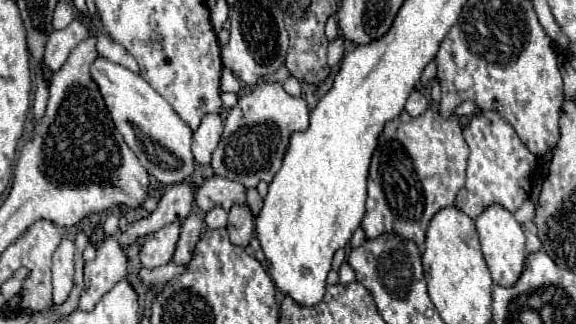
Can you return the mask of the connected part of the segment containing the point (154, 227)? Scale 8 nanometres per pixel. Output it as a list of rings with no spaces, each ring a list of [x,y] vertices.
[[[187,181],[177,183],[177,185],[171,185],[171,187],[163,193],[163,197],[161,197],[159,203],[157,203],[157,209],[155,209],[149,217],[143,217],[143,219],[139,219],[139,221],[129,223],[129,227],[125,229],[125,233],[121,233],[121,235],[117,237],[121,249],[127,249],[127,247],[133,245],[139,237],[149,235],[149,233],[155,233],[155,231],[163,229],[165,225],[183,223],[185,217],[187,217],[189,211],[191,211],[193,195],[195,195],[195,189],[193,189],[193,185],[187,183]]]

